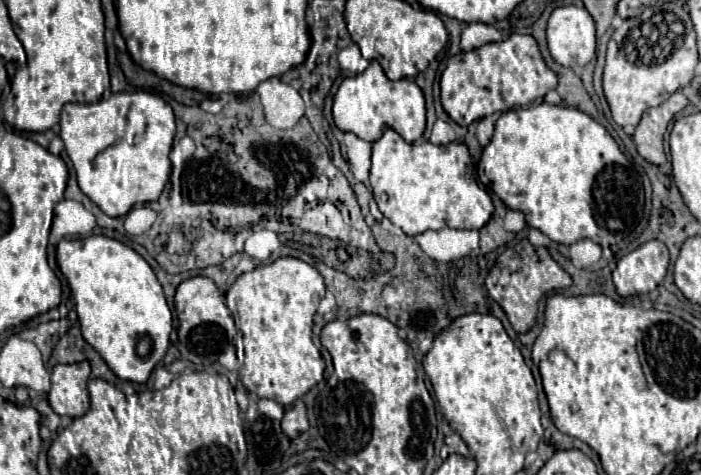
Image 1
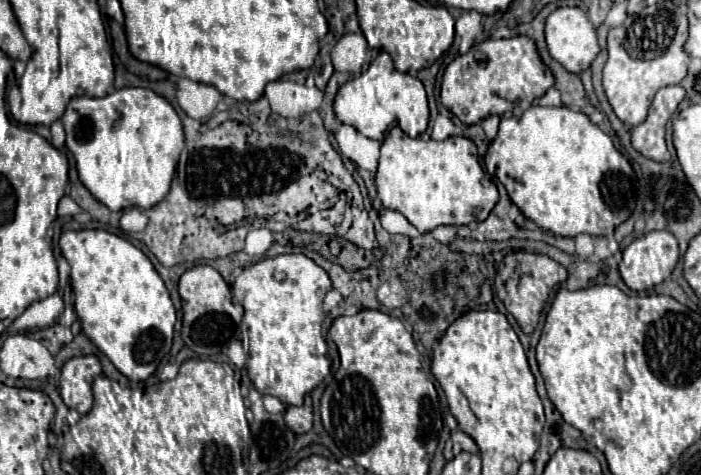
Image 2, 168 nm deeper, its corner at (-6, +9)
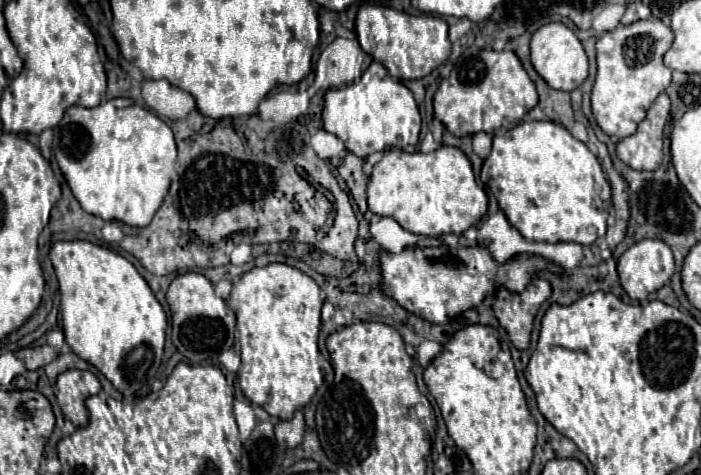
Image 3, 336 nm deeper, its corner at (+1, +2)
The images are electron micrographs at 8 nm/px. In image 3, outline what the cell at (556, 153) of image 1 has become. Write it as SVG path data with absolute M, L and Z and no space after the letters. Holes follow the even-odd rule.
M524 121L504 135L494 135L488 161L490 164L486 164L485 160L483 162L480 180L485 186L488 182L492 195L498 199L500 211L524 239L544 243L572 241L580 245L592 245L602 235L612 207L610 185L602 175L596 155L584 143L576 141L562 125L554 121Z

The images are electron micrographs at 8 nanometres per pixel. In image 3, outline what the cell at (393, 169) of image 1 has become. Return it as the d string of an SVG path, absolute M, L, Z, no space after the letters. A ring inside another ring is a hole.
M438 147L432 153L386 151L374 165L368 185L368 207L376 215L386 215L410 233L440 237L444 233L464 233L476 225L488 209L484 189L476 185L472 165L458 147Z

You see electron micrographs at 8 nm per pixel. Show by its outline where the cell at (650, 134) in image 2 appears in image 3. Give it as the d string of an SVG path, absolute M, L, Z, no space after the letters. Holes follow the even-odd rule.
M660 93L658 99L648 109L646 119L638 125L634 135L618 141L616 155L622 163L638 171L654 171L662 163L662 141L664 125L670 115L670 99Z

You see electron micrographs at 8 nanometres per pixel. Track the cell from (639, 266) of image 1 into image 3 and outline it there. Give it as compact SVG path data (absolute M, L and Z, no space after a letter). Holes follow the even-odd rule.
M642 239L618 259L618 275L632 299L646 299L674 275L674 257L660 239Z

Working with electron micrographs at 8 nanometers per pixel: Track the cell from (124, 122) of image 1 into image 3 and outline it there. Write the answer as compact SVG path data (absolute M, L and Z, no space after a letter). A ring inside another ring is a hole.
M110 99L92 109L70 107L54 127L52 151L76 201L86 213L104 221L122 221L130 227L146 227L152 221L170 189L170 175L176 169L172 129L158 115L136 105L132 99Z

